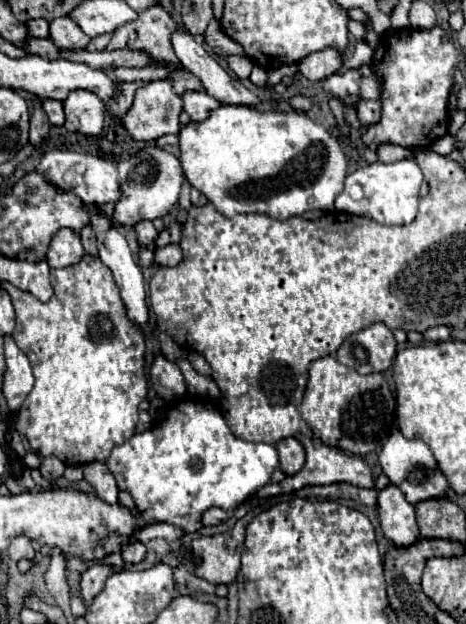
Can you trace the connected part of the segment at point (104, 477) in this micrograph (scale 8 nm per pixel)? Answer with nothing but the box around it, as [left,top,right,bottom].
[83,462,119,504]

